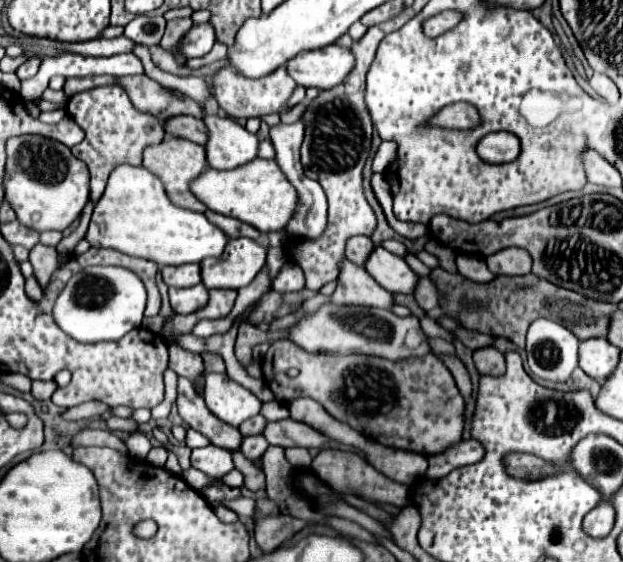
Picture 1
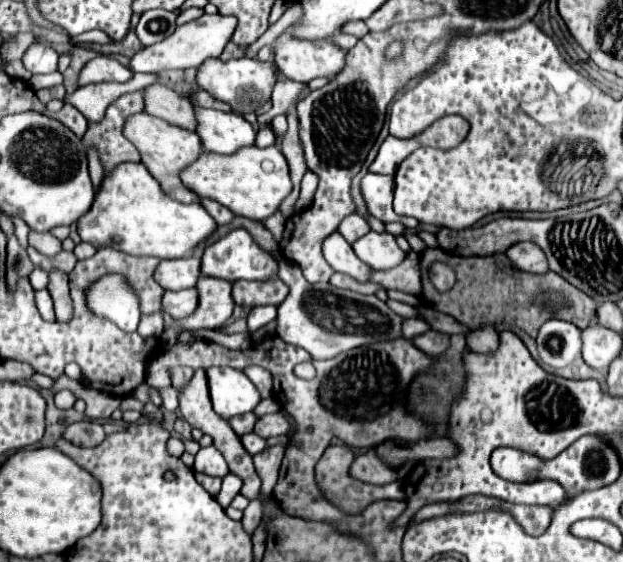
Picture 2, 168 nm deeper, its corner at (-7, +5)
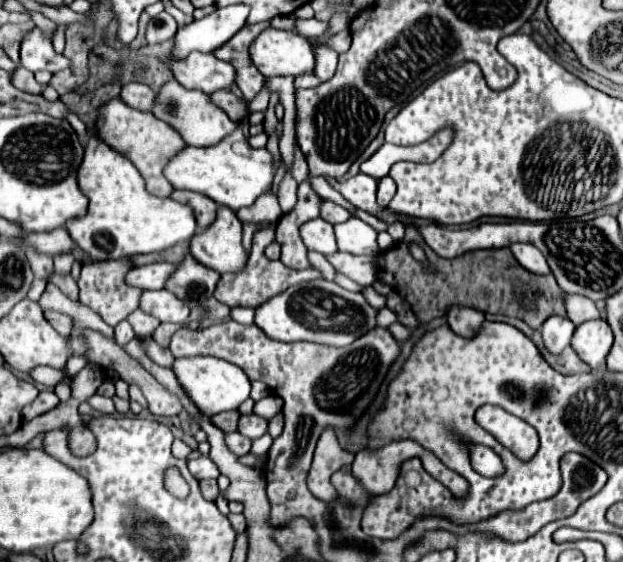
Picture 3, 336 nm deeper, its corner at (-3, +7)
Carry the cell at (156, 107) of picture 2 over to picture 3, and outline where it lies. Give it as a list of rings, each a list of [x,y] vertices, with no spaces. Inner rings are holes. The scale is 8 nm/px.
[[[127,83],[121,87],[121,93],[119,97],[133,109],[139,109],[139,111],[151,111],[153,107],[153,97],[155,93],[143,85],[143,83]]]

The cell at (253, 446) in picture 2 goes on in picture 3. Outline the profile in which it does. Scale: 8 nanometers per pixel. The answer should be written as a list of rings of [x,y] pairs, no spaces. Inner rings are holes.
[[[227,433],[225,435],[225,445],[229,447],[229,451],[231,453],[235,453],[237,457],[241,457],[241,455],[247,455],[249,453],[249,449],[251,449],[251,439],[247,439],[247,437],[243,437],[241,433]]]

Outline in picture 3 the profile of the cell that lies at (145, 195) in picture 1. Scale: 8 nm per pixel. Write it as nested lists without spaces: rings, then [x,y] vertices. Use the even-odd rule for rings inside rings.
[[[91,133],[91,139],[85,147],[85,157],[83,163],[77,171],[77,183],[83,195],[89,199],[89,209],[87,215],[75,217],[67,221],[67,231],[71,239],[91,257],[97,261],[107,261],[107,259],[121,259],[121,257],[131,257],[137,253],[155,253],[155,251],[165,251],[179,241],[189,241],[195,235],[195,217],[189,205],[177,203],[173,199],[161,199],[151,195],[145,189],[145,181],[139,177],[139,171],[131,161],[127,161],[121,153],[111,151],[109,145],[101,143],[97,135]]]

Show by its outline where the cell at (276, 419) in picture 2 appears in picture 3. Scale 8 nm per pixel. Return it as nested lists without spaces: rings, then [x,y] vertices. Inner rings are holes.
[[[251,413],[251,415],[241,415],[237,431],[243,433],[245,437],[249,437],[253,441],[253,439],[259,439],[261,435],[267,433],[267,425],[269,425],[267,419],[257,417],[255,413]]]

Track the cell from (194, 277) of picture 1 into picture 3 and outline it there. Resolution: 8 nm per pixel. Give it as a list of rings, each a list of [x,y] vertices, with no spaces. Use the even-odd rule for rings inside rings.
[[[151,263],[137,269],[129,269],[129,273],[125,275],[125,283],[137,289],[163,289],[165,277],[169,277],[173,269],[175,265],[171,263]]]

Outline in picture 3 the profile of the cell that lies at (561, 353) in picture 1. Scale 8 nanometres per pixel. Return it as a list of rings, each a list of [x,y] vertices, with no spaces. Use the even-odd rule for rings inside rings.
[[[559,315],[549,317],[549,319],[541,325],[541,333],[543,333],[545,347],[547,347],[553,355],[559,355],[559,353],[571,343],[573,331],[575,331],[575,325],[573,325],[567,317],[559,317]]]

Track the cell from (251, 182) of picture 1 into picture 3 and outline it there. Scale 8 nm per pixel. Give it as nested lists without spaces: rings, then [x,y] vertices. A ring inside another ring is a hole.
[[[237,125],[233,133],[223,137],[217,145],[211,147],[183,147],[177,155],[169,159],[163,169],[163,175],[173,185],[173,189],[189,189],[207,195],[219,205],[225,205],[233,211],[249,207],[255,199],[269,191],[273,181],[273,157],[267,149],[251,149],[243,135],[243,127]]]

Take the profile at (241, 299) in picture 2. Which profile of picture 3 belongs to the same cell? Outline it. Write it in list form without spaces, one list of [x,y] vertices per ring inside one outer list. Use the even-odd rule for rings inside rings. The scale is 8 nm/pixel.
[[[265,227],[265,229],[259,229],[255,231],[253,235],[253,249],[251,249],[251,255],[249,255],[249,261],[247,265],[243,267],[243,271],[239,273],[227,273],[227,275],[221,275],[219,283],[217,283],[217,289],[215,289],[215,299],[229,305],[231,309],[233,307],[251,307],[255,309],[257,305],[269,301],[271,297],[275,297],[277,293],[289,289],[291,285],[297,285],[301,281],[311,281],[311,279],[321,279],[323,275],[313,267],[313,269],[303,269],[303,271],[295,271],[295,269],[289,269],[285,267],[281,261],[271,261],[265,257],[263,249],[275,241],[275,227]]]

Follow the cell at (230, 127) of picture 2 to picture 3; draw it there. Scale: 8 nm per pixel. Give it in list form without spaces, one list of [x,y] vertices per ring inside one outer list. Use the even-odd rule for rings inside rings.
[[[167,81],[161,85],[161,89],[155,95],[155,105],[151,111],[155,117],[159,117],[167,125],[171,125],[177,133],[181,133],[181,137],[187,145],[195,145],[195,147],[215,145],[217,141],[221,141],[221,137],[229,135],[237,127],[227,117],[227,113],[211,101],[211,97],[207,93],[195,91],[195,89],[189,91],[189,89],[181,87],[177,81]]]

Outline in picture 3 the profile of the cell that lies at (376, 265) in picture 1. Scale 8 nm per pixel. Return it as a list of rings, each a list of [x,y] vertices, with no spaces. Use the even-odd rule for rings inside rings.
[[[349,217],[345,223],[337,223],[335,237],[339,251],[351,253],[351,255],[375,255],[379,251],[377,247],[377,231],[363,223],[357,217]]]

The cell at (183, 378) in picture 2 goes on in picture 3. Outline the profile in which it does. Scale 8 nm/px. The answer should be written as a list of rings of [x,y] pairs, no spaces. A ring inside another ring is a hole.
[[[153,335],[143,337],[141,343],[143,343],[143,347],[147,347],[147,349],[143,349],[143,351],[145,351],[145,355],[147,355],[151,361],[155,361],[157,365],[163,365],[163,367],[171,367],[171,363],[173,363],[171,351],[169,351],[169,349],[163,349],[161,345],[157,345],[157,341],[153,339]]]

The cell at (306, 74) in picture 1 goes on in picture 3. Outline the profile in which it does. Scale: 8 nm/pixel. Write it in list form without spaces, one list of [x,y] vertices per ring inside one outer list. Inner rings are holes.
[[[265,29],[249,47],[253,65],[263,73],[263,77],[277,75],[301,75],[315,67],[313,47],[307,39],[297,37],[293,31]]]

